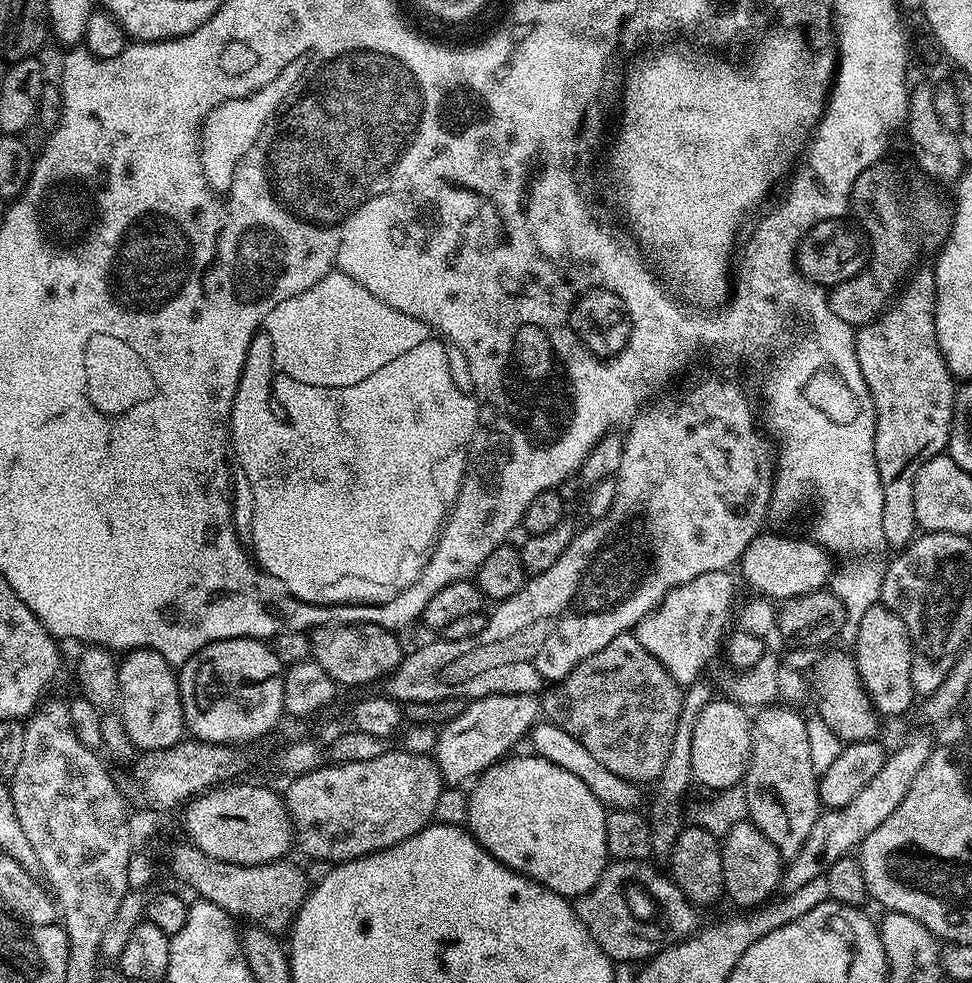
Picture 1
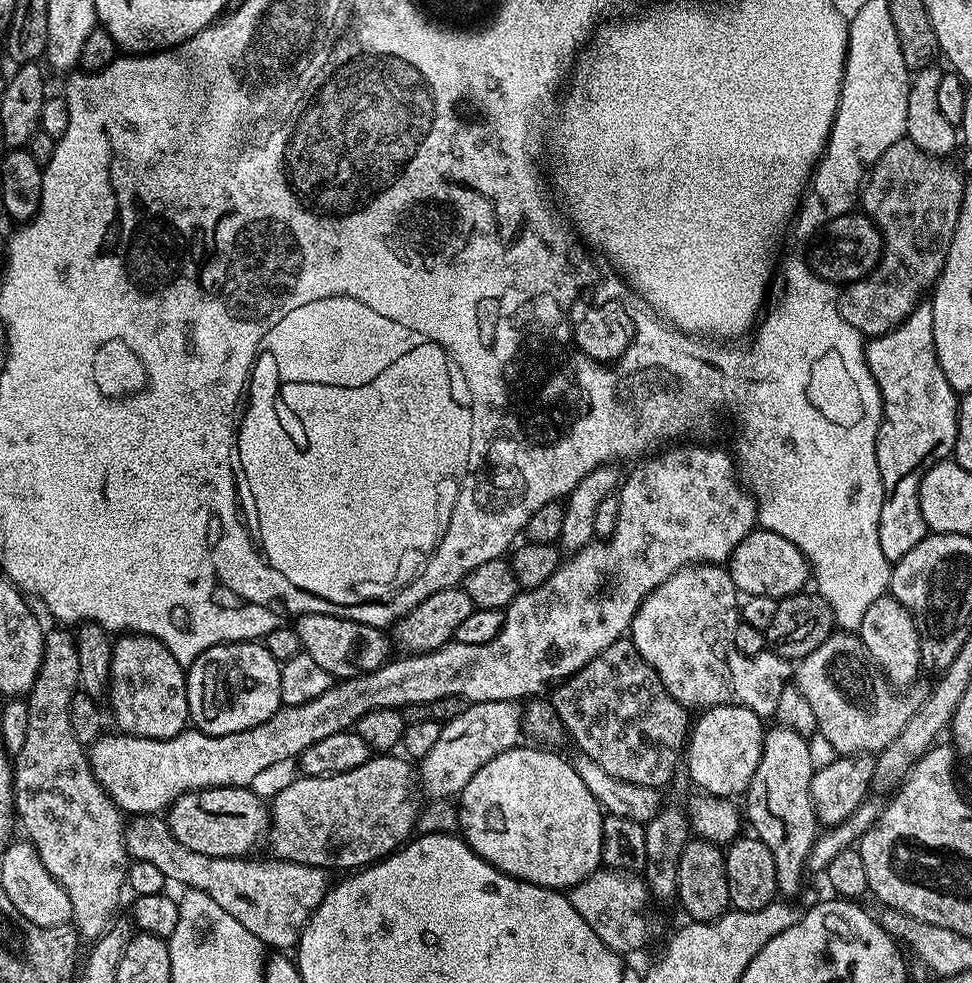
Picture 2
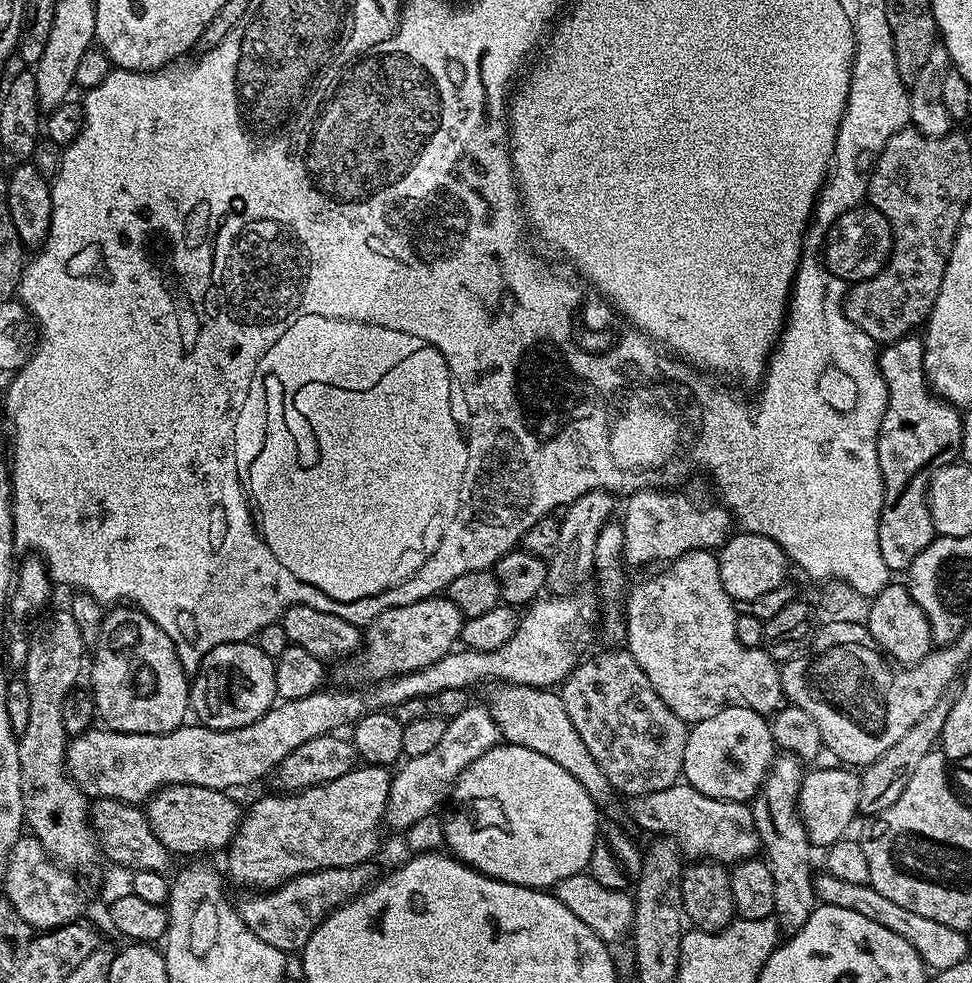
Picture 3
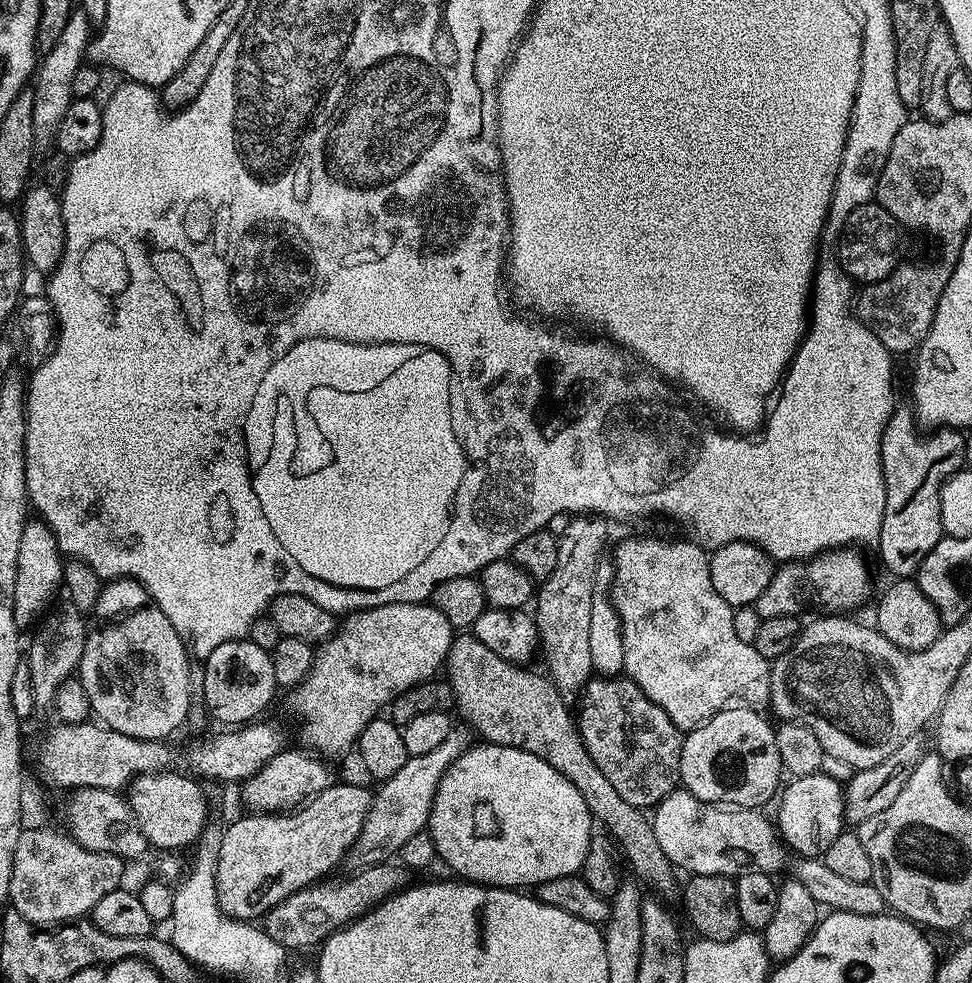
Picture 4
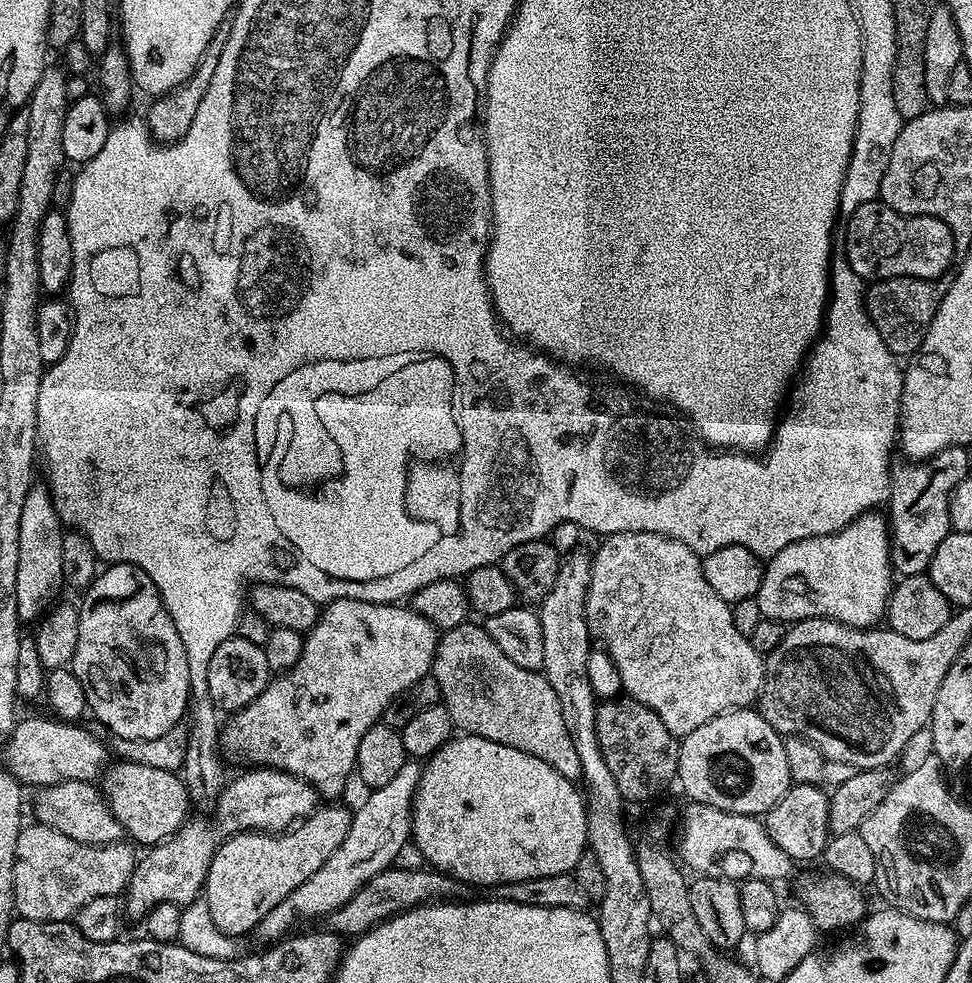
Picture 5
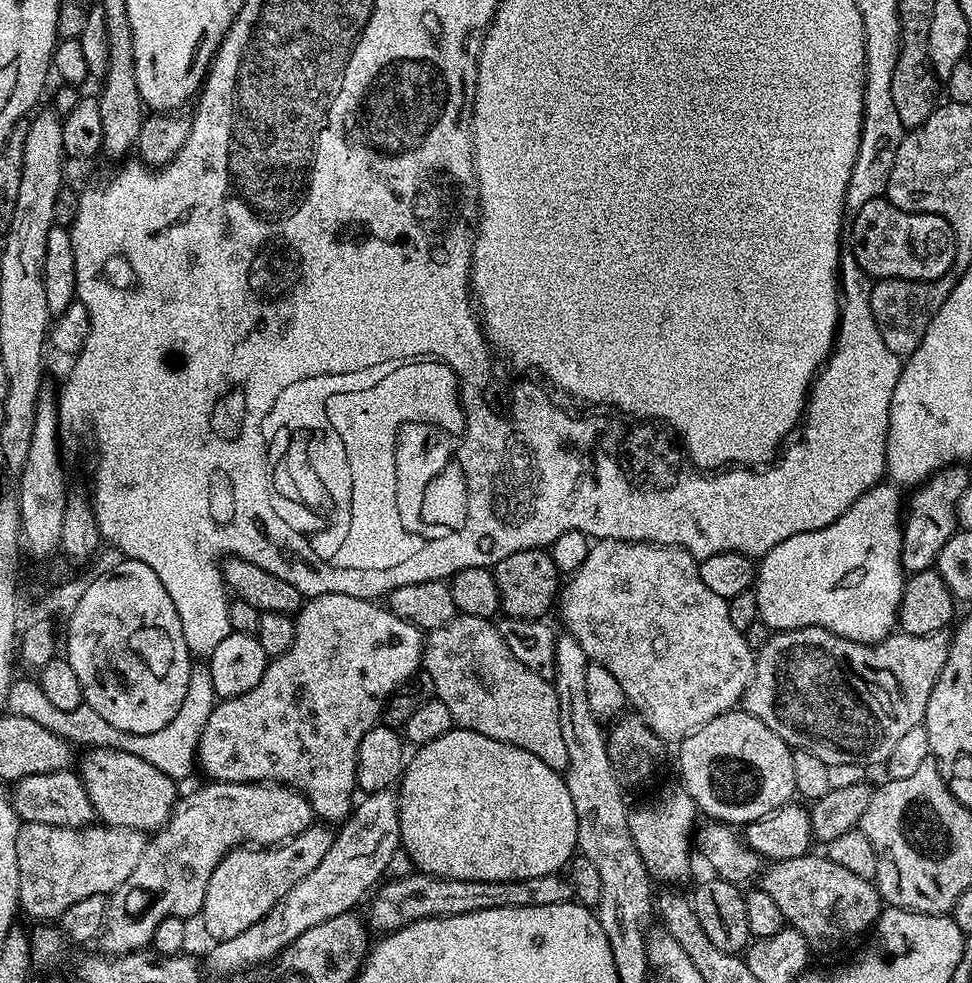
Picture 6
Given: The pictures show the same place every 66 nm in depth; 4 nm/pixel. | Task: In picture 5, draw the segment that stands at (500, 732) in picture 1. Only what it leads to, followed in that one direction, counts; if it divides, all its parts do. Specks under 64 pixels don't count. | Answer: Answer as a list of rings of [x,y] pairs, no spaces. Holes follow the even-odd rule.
[[[409,762],[394,774],[394,779],[386,782],[386,786],[371,789],[368,797],[360,804],[360,809],[352,812],[352,825],[342,838],[342,846],[322,862],[315,874],[310,874],[298,890],[294,890],[262,922],[254,929],[254,936],[266,942],[279,942],[293,931],[296,920],[312,920],[315,916],[331,917],[334,910],[346,906],[370,878],[377,876],[382,870],[394,865],[394,854],[398,854],[403,844],[409,843],[412,835],[412,799],[416,796],[416,787],[420,781],[422,768],[419,763]]]

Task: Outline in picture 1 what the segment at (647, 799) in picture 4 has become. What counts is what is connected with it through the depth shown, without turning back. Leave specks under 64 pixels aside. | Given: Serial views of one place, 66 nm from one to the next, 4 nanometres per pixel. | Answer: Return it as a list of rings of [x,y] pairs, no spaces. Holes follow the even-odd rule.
[[[623,632],[618,634],[618,638],[614,638],[614,642],[606,642],[606,646],[602,646],[602,650],[598,650],[598,654],[590,654],[590,658],[586,658],[580,663],[566,679],[547,689],[542,696],[542,712],[551,723],[566,730],[566,734],[578,738],[578,742],[582,742],[582,746],[586,746],[586,750],[590,750],[590,754],[594,754],[594,758],[598,758],[598,762],[602,762],[602,766],[606,766],[606,770],[611,770],[612,773],[631,780],[634,784],[644,786],[647,785],[647,780],[659,781],[662,770],[666,767],[666,758],[670,758],[670,748],[674,746],[674,732],[678,730],[678,716],[682,710],[683,701],[684,693],[681,685],[677,684],[675,678],[665,670],[662,662],[658,662],[658,658],[654,658],[654,654],[650,654],[646,650],[646,646],[642,646],[642,642],[635,634]]]

